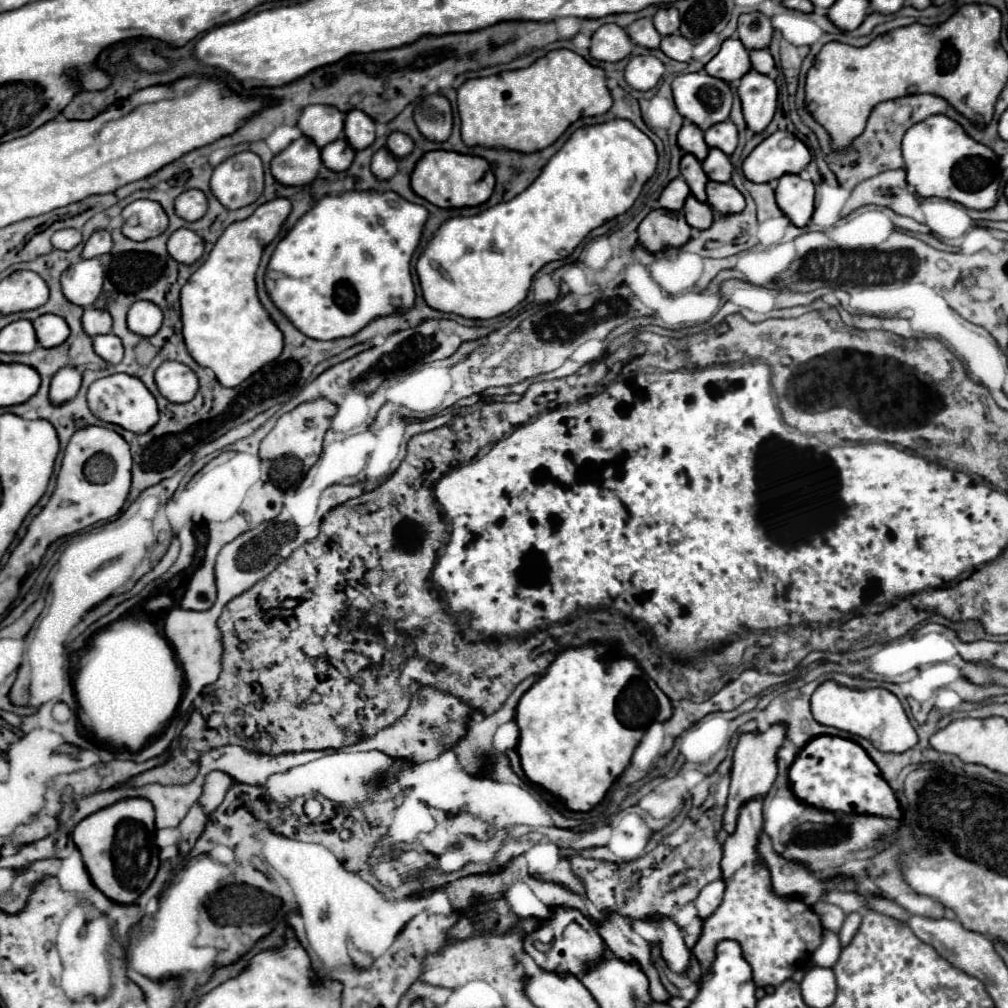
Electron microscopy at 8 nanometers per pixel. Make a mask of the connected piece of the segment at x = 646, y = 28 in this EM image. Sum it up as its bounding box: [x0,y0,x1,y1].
[625,19,661,49]

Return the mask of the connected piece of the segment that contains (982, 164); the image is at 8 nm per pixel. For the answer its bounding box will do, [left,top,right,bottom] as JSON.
[903,115,1001,211]

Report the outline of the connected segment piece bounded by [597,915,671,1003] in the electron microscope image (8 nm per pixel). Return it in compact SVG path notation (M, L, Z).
M609 915L607 921L601 921L597 925L597 929L617 959L621 959L625 963L637 963L641 967L641 971L649 979L651 999L657 1003L669 1003L671 995L663 987L659 973L651 961L651 947L643 937L639 937L633 931L631 923L619 915Z

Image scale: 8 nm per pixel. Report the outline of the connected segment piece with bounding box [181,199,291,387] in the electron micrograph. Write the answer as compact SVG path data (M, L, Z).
M273 199L259 205L245 221L231 223L217 239L207 261L181 289L181 321L187 351L201 367L209 367L223 387L237 387L281 355L283 335L259 303L255 271L265 245L279 235L289 211L289 199Z

